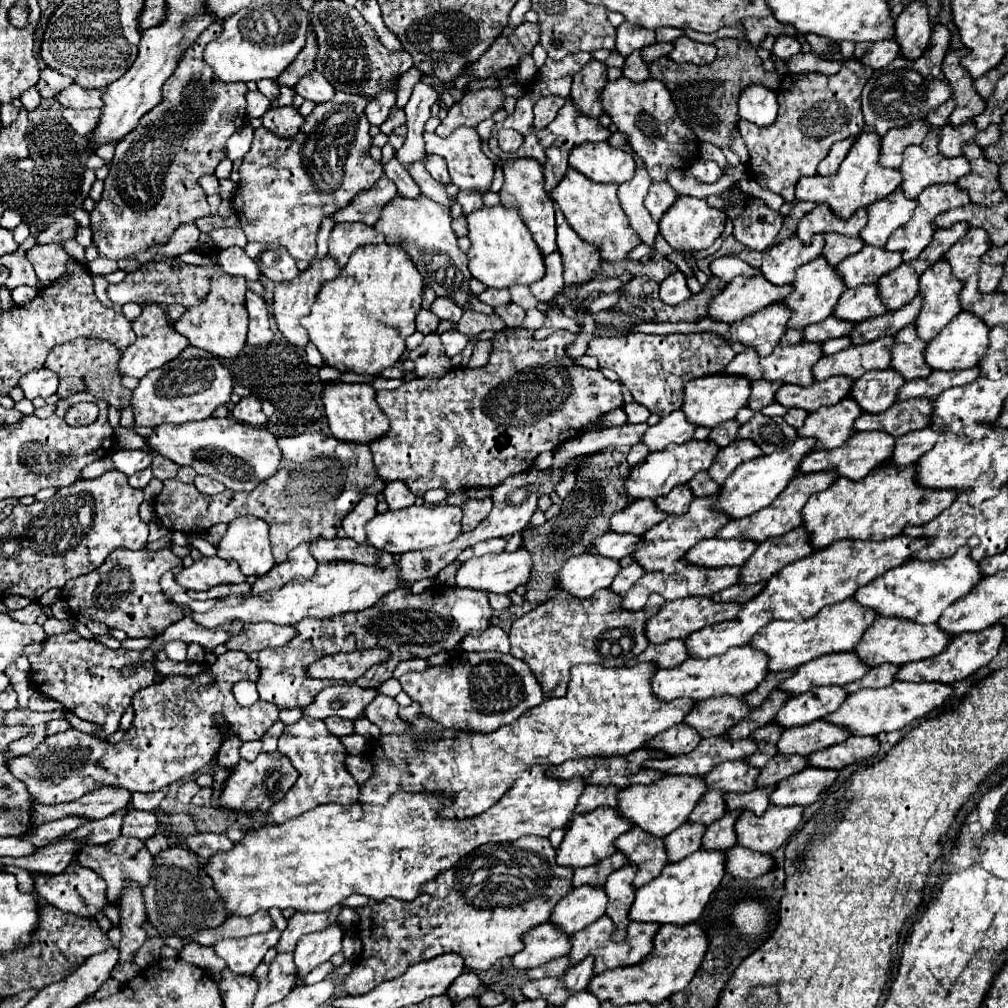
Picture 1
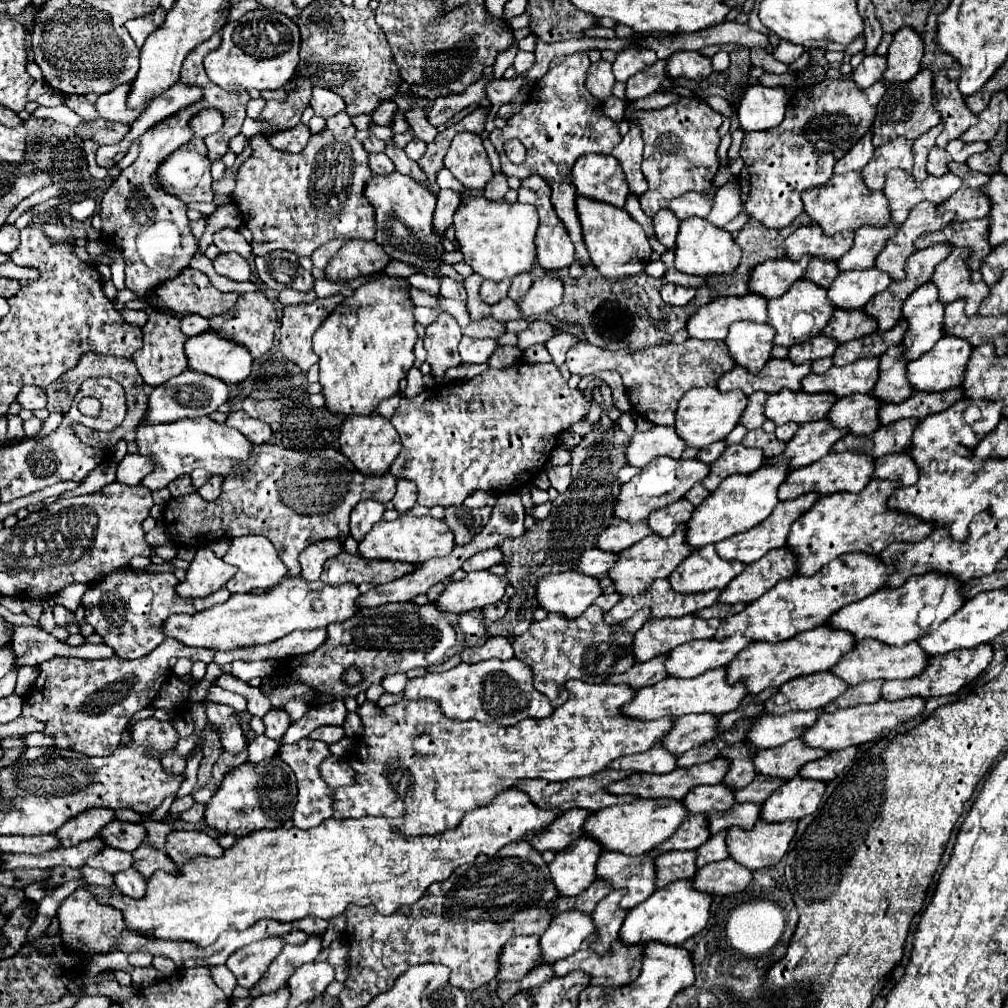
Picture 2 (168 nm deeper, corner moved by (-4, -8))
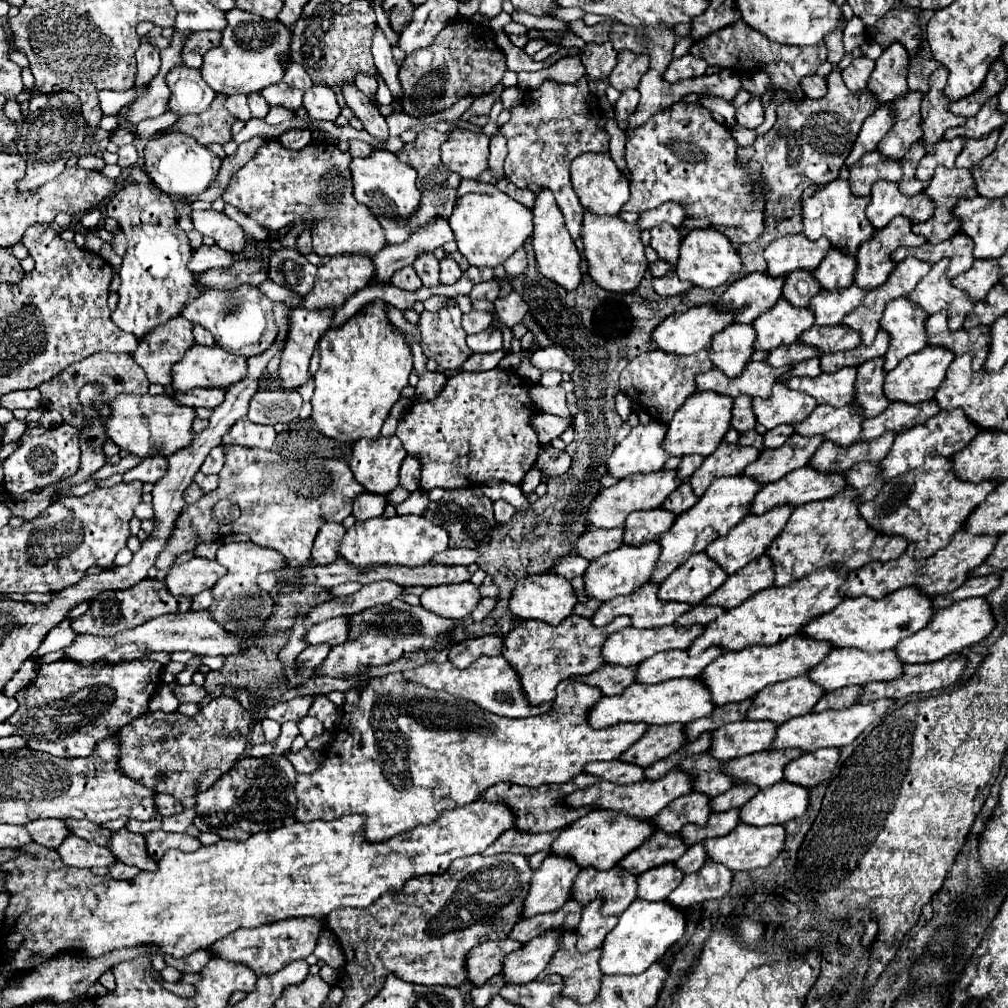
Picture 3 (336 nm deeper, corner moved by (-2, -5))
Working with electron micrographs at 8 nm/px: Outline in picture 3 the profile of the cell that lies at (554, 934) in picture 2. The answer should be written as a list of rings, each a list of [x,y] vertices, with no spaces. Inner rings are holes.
[[[547,933],[547,937],[537,937],[535,941],[529,941],[521,949],[509,953],[503,959],[503,969],[501,969],[505,983],[523,985],[535,981],[551,961],[551,957],[555,955],[561,935],[563,933]]]

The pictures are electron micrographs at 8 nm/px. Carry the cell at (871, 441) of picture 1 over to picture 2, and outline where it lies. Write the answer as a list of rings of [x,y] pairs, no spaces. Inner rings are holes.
[[[829,452],[827,456],[823,456],[815,464],[793,470],[789,480],[785,480],[785,484],[781,484],[779,496],[781,496],[781,500],[791,500],[791,498],[797,498],[797,496],[807,494],[807,492],[817,492],[819,496],[825,496],[825,494],[835,494],[835,492],[841,492],[841,490],[857,494],[873,478],[873,466],[875,466],[875,460],[871,456],[865,456],[865,454]]]

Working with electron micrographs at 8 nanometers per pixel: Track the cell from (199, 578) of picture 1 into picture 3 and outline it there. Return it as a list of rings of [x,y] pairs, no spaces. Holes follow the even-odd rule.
[[[191,557],[189,561],[171,567],[165,583],[175,597],[195,597],[197,593],[211,589],[223,575],[225,569],[217,561]]]

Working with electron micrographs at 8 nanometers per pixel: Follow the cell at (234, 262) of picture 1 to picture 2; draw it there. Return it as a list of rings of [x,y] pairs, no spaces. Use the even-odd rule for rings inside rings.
[[[219,254],[213,262],[217,274],[227,276],[235,282],[247,282],[251,278],[251,266],[243,256],[237,254]]]

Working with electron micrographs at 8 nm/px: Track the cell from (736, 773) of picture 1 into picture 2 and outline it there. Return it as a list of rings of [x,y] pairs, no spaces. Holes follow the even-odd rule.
[[[725,784],[713,786],[697,786],[687,792],[681,800],[689,814],[711,814],[729,810],[735,804],[735,788],[725,788]]]

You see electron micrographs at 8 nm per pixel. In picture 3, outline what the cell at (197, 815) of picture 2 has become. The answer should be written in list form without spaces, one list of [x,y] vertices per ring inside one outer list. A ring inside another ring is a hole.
[[[185,809],[173,817],[161,817],[161,829],[163,831],[179,831],[185,833],[193,825],[193,809]]]

